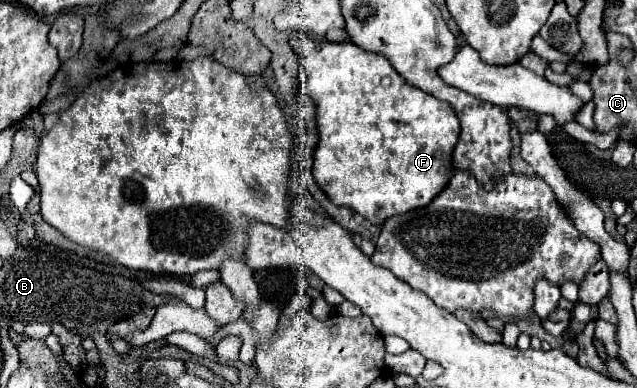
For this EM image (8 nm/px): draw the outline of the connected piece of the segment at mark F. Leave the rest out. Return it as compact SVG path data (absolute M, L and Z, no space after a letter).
M295 35L291 37L291 43L295 45L295 49L301 55L301 67L303 73L307 77L307 93L309 97L315 99L317 103L317 125L319 125L319 145L315 149L315 163L313 163L313 175L315 181L319 183L319 187L329 195L329 199L335 205L341 207L349 207L355 213L363 215L369 223L373 225L383 225L385 219L389 219L391 215L401 215L403 211L415 211L417 207L427 207L427 203L431 203L431 199L435 199L435 195L439 195L439 191L443 191L443 187L447 187L447 179L451 179L451 173L455 173L455 169L451 167L451 151L455 149L455 143L459 139L459 119L455 117L455 111L451 109L449 103L435 99L433 95L421 91L419 87L407 83L407 79L403 79L393 67L391 63L381 57L381 55L373 55L369 51L363 51L361 47L357 47L355 43L329 43L329 41L313 41L309 35Z

